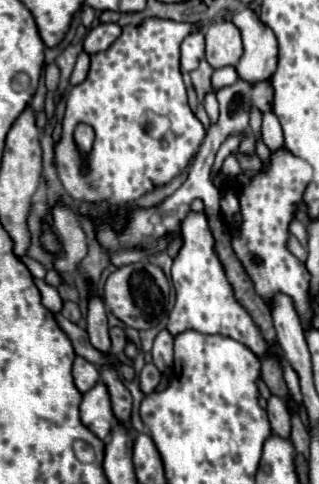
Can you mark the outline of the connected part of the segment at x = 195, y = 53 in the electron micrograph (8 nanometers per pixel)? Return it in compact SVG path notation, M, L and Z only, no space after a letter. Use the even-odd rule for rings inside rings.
M194 31L190 33L182 45L180 45L182 57L180 57L180 65L184 71L192 71L198 67L200 59L204 59L204 35L202 31Z

